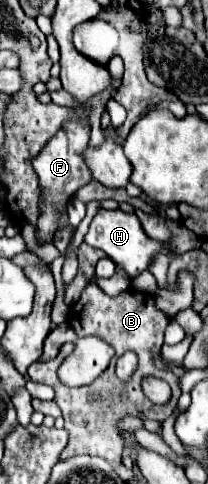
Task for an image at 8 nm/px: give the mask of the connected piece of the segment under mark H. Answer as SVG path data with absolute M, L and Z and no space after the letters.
M101 208L91 222L85 242L93 248L101 248L115 262L115 266L119 266L129 278L135 278L141 272L145 272L157 254L169 254L165 242L149 238L143 230L139 218L135 214L127 214L123 210L103 210Z

